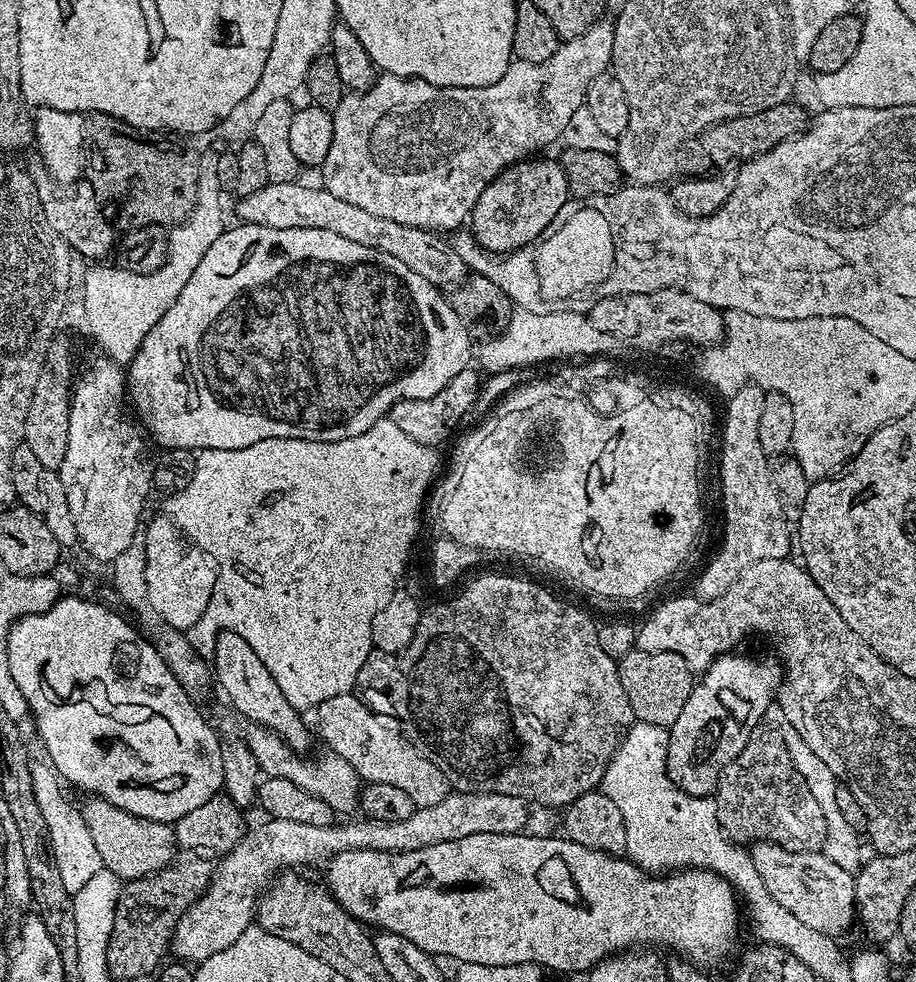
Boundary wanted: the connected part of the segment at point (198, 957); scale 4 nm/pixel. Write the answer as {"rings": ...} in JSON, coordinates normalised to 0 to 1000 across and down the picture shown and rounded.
{"rings":[[[495,805],[483,817],[475,821],[455,823],[440,837],[413,837],[401,833],[392,833],[385,839],[364,837],[356,841],[341,841],[329,837],[308,836],[288,833],[281,843],[272,842],[265,853],[252,864],[240,876],[236,889],[216,915],[199,931],[194,943],[188,952],[187,973],[197,980],[217,980],[247,967],[247,963],[255,963],[260,955],[270,945],[276,944],[279,932],[279,919],[289,904],[300,897],[307,885],[323,886],[326,880],[341,880],[344,876],[357,877],[368,872],[373,866],[383,864],[407,864],[422,868],[442,868],[456,866],[461,862],[469,862],[478,857],[491,857],[500,853],[509,853],[509,849],[568,849],[576,839],[578,816],[566,813],[561,809],[539,809],[538,807],[499,807]]]}

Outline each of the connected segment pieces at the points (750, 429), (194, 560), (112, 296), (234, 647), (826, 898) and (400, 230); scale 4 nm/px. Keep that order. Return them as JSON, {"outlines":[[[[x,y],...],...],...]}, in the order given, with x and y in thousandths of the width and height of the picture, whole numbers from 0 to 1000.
{"outlines":[[[[812,391],[802,396],[794,404],[795,412],[790,415],[790,437],[784,440],[784,456],[786,452],[786,505],[790,508],[790,551],[782,562],[782,567],[770,576],[760,591],[759,606],[766,611],[778,611],[793,601],[823,572],[832,572],[836,568],[861,569],[867,558],[867,542],[860,539],[861,526],[856,524],[854,511],[849,511],[849,503],[843,494],[841,465],[832,458],[828,450],[828,425],[832,422],[832,409],[835,396],[826,391]]],[[[176,523],[157,538],[159,552],[159,599],[165,619],[183,636],[204,643],[228,616],[236,592],[235,575],[215,558],[206,558],[200,543],[186,525]]],[[[223,191],[223,200],[214,200],[214,212],[205,219],[205,223],[197,225],[182,237],[181,264],[179,270],[171,277],[164,279],[151,279],[140,277],[136,273],[123,271],[123,273],[109,273],[114,271],[100,271],[92,281],[92,322],[96,325],[96,334],[100,337],[103,345],[109,349],[117,366],[128,369],[143,369],[148,364],[148,358],[155,352],[155,344],[164,340],[164,336],[172,329],[172,324],[181,320],[181,316],[199,299],[199,291],[203,291],[207,279],[221,267],[221,259],[229,255],[229,249],[239,242],[247,231],[246,209],[236,212],[236,191]]],[[[238,645],[229,672],[234,677],[235,696],[240,696],[246,711],[267,729],[267,734],[300,745],[320,765],[335,767],[336,741],[332,738],[333,730],[321,719],[317,719],[317,715],[312,715],[308,703],[303,703],[303,695],[299,695],[299,689],[295,687],[295,682],[290,682],[286,670],[277,666],[273,654],[269,654],[264,646]]],[[[826,857],[819,869],[824,885],[832,894],[836,906],[854,923],[888,947],[912,954],[921,949],[936,936],[934,894],[931,889],[919,886],[915,878],[906,878],[898,867],[880,868],[866,866],[854,859]]],[[[294,185],[286,193],[269,198],[259,203],[258,224],[277,230],[295,230],[299,234],[360,234],[360,238],[370,238],[381,246],[391,246],[391,251],[404,251],[404,255],[417,255],[434,267],[443,267],[452,279],[465,283],[476,293],[492,294],[503,289],[512,278],[510,271],[496,259],[492,247],[484,239],[469,236],[466,232],[439,230],[439,226],[426,226],[426,222],[413,222],[413,218],[403,218],[382,206],[360,198],[353,189],[340,191],[333,185]]]]}

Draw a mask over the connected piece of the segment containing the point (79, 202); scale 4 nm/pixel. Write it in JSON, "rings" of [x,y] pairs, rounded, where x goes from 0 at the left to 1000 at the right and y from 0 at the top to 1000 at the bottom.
{"rings":[[[28,171],[34,177],[37,189],[41,193],[41,204],[46,206],[46,214],[50,218],[50,226],[59,238],[63,238],[84,262],[93,261],[96,267],[109,267],[112,261],[123,260],[129,248],[129,236],[122,227],[114,221],[107,202],[95,183],[88,181],[82,187],[73,188],[61,183],[50,171]]]}

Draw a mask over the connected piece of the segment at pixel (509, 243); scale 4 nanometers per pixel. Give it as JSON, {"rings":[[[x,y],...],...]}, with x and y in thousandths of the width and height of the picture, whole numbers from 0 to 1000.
{"rings":[[[594,161],[559,167],[526,193],[513,221],[513,235],[529,257],[553,259],[583,246],[622,202],[618,177],[610,166],[606,162],[590,162]]]}

